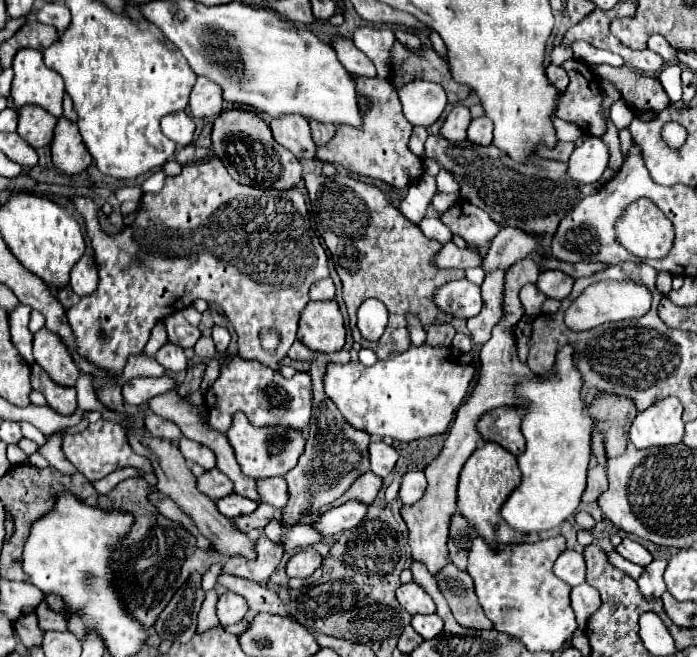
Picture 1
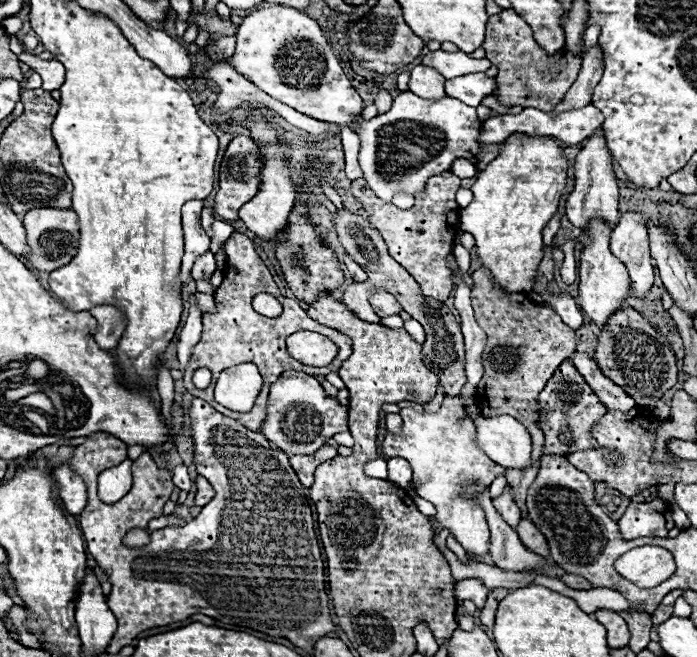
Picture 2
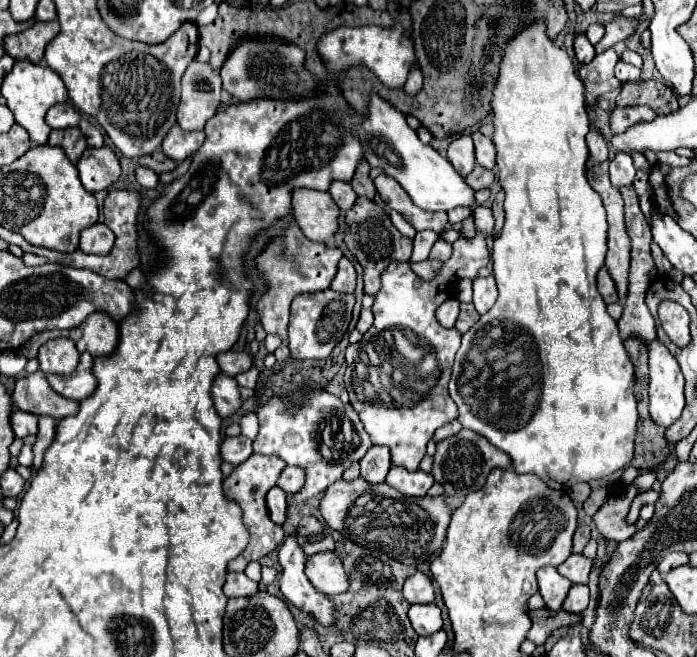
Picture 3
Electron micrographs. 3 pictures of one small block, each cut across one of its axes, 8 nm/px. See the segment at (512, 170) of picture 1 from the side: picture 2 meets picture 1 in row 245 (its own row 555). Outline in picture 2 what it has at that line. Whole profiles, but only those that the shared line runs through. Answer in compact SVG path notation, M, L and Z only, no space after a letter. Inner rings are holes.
M520 518L518 522L518 528L516 528L520 540L524 542L524 546L530 550L530 552L536 552L544 558L550 558L550 550L548 550L548 542L544 538L544 534L532 524L530 518Z

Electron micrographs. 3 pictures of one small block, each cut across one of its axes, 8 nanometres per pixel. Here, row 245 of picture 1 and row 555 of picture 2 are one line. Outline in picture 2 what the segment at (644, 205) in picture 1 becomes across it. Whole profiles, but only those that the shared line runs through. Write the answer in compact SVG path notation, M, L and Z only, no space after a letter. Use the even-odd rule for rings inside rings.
M638 546L614 562L616 572L640 588L654 588L676 570L672 554L662 546Z

